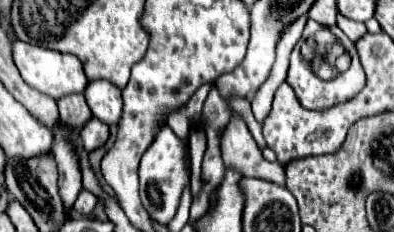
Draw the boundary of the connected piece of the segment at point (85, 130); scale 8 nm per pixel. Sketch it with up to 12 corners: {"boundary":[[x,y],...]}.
{"boundary":[[91,118],[81,128],[83,148],[99,148],[109,138],[109,126]]}

